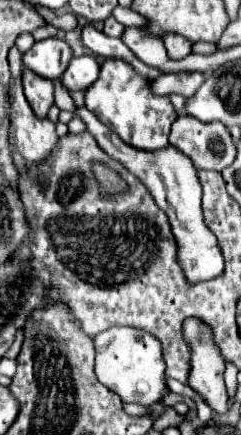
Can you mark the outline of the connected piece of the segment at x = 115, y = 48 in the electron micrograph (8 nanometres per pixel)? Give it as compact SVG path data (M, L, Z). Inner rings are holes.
M92 23L84 25L82 27L82 43L98 57L104 57L104 59L124 59L126 63L130 63L138 73L150 77L150 79L156 79L158 75L161 75L162 71L156 67L150 67L146 63L142 63L120 39L114 39L114 37L108 37L104 35L102 31L98 31Z

